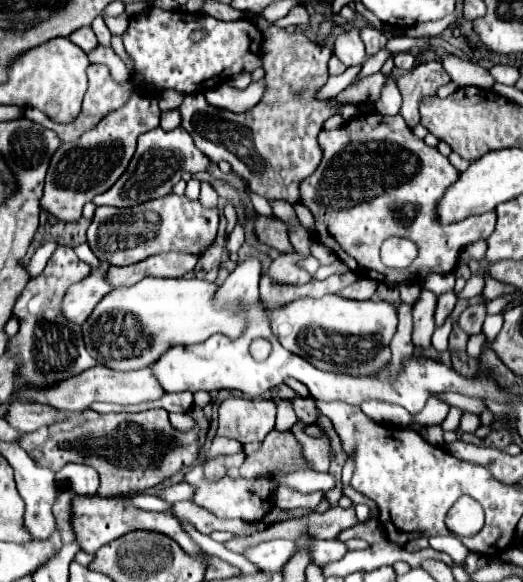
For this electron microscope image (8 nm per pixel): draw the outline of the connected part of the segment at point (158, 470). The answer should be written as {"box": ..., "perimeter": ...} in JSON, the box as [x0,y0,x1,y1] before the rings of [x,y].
{"box":[20,407,208,495],"perimeter":[[[200,407],[188,411],[194,419],[194,427],[180,431],[168,421],[168,413],[150,409],[144,413],[116,413],[100,415],[92,409],[82,413],[66,413],[58,423],[28,433],[20,447],[34,459],[36,465],[60,471],[66,463],[84,463],[100,473],[100,495],[128,495],[142,493],[178,473],[182,467],[192,465],[198,459],[198,451],[204,445],[208,419]]]}

